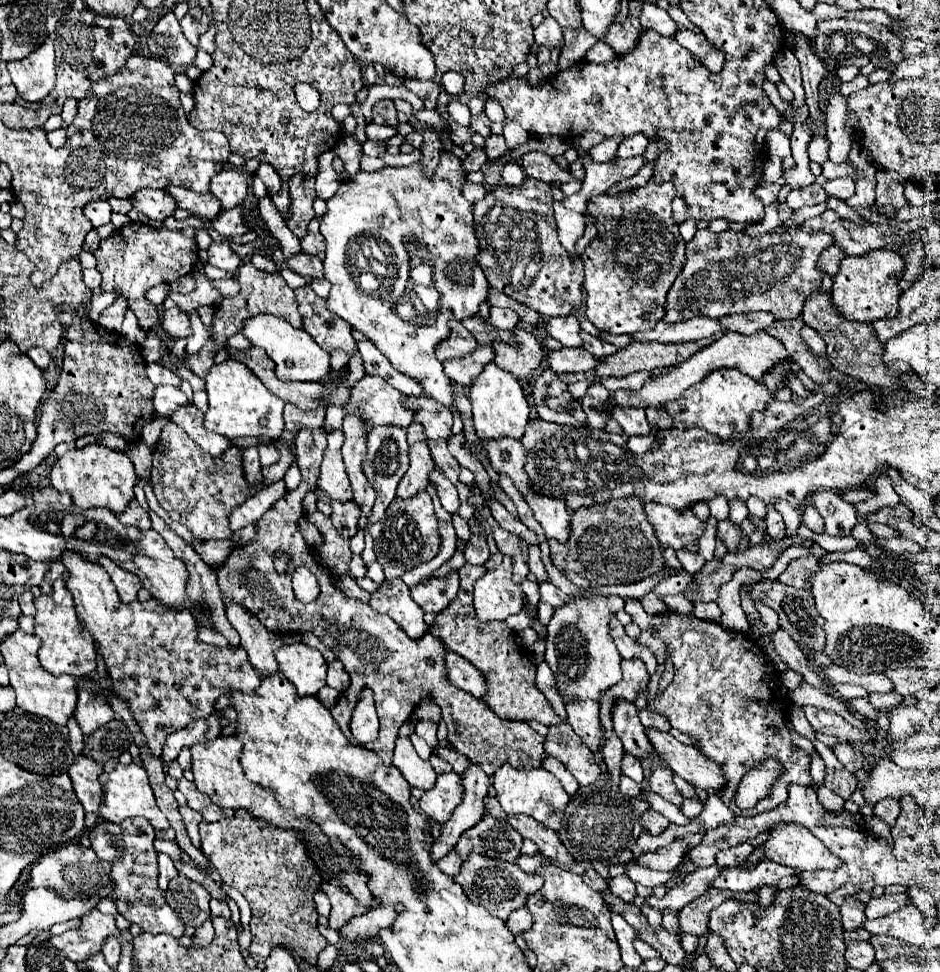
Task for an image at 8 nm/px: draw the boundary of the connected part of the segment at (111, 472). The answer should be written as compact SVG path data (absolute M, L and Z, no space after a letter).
M92 443L58 457L50 471L50 485L58 491L68 491L72 495L74 505L82 509L106 507L110 511L122 513L134 497L132 489L136 485L136 471L124 451L114 451L106 445Z

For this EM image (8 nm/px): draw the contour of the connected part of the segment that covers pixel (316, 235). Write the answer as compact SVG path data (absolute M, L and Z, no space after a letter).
M314 217L312 223L308 225L306 237L302 239L302 251L310 253L310 255L318 255L324 249L326 249L326 243L324 243L324 237L320 233L320 217Z

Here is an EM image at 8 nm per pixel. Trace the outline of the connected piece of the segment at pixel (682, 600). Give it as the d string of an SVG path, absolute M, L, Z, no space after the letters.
M681 593L677 595L666 595L662 599L669 611L678 611L678 613L684 614L693 612L693 604Z

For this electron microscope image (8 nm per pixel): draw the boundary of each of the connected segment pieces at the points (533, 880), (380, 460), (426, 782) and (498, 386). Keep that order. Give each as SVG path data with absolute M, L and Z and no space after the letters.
M474 851L462 863L460 873L454 875L454 881L464 887L464 891L472 899L472 903L486 907L492 915L500 917L502 921L506 921L508 915L514 909L522 907L526 903L526 897L530 893L536 893L542 887L542 883L544 883L540 877L534 877L534 875L530 877L528 873L524 873L516 863L508 863L508 861L502 861L502 859L482 857L482 855L476 855Z
M374 425L368 433L368 453L364 459L364 475L370 481L370 485L376 491L376 503L368 515L368 523L376 523L380 517L384 517L386 507L396 497L396 487L400 479L404 477L408 469L408 441L406 441L406 429L398 425Z
M408 737L396 739L392 765L396 765L400 769L400 773L404 775L404 779L412 787L418 787L418 789L424 789L424 791L434 787L436 773L434 773L430 761L424 761L424 759L418 757L418 753L414 751L414 745L410 743Z
M490 361L484 367L484 371L474 379L472 387L468 389L468 397L470 397L470 403L472 403L474 427L476 427L478 439L482 439L482 441L498 439L498 437L520 439L524 435L530 409L528 409L528 401L524 397L522 385L512 373L500 369L494 361Z

